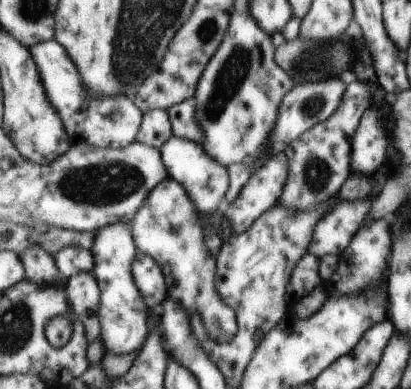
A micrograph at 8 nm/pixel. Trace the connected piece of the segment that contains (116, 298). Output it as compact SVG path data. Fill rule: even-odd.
M116 223L97 229L94 246L90 250L95 262L93 273L97 278L101 292L100 340L102 340L103 346L115 355L126 354L136 349L140 352L149 332L147 318L150 310L140 296L131 269L137 251L130 225L124 223Z

